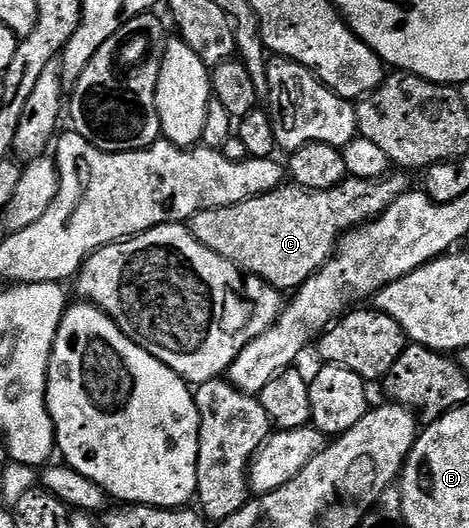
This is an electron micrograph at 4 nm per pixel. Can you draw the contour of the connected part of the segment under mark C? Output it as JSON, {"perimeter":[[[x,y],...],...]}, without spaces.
{"perimeter":[[[388,174],[381,180],[342,180],[329,190],[309,190],[299,188],[293,182],[284,183],[282,188],[274,188],[264,196],[254,196],[245,202],[237,202],[224,208],[206,208],[195,213],[189,221],[191,233],[209,250],[221,254],[229,262],[233,262],[244,273],[259,276],[266,284],[280,290],[294,290],[301,287],[317,269],[323,267],[331,256],[343,235],[352,228],[374,220],[382,214],[398,196],[409,191],[409,184],[403,176]]]}

